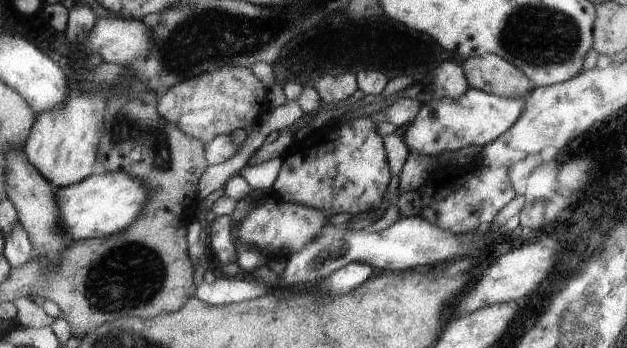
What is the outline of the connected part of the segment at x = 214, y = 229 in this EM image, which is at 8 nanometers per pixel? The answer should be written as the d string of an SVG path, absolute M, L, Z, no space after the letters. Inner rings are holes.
M230 215L217 216L210 226L214 257L219 259L222 265L237 262L238 253L232 238L232 217Z

